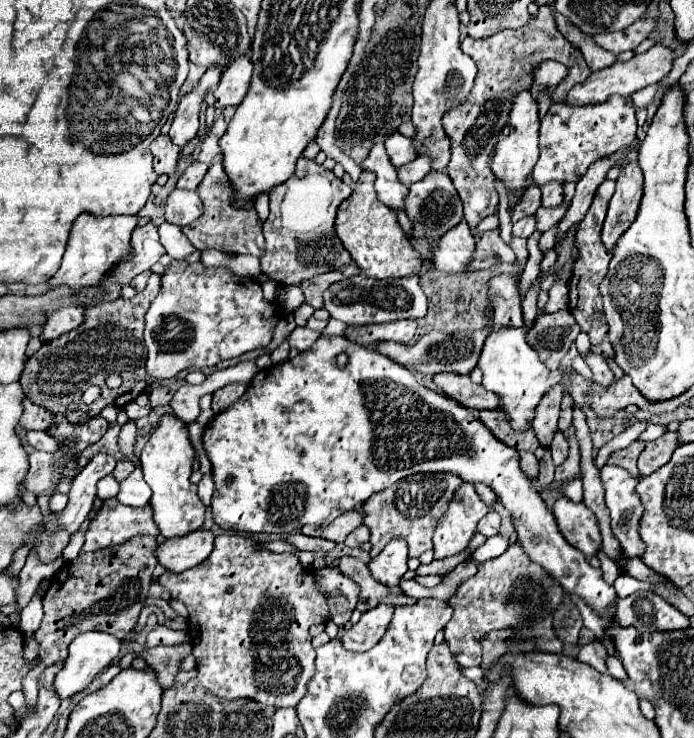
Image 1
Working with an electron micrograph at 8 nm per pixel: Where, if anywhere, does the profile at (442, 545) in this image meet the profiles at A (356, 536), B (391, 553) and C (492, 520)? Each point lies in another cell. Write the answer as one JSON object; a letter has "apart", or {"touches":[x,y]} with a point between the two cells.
{"A":"apart","B":"apart","C":{"touches":[481,518]}}

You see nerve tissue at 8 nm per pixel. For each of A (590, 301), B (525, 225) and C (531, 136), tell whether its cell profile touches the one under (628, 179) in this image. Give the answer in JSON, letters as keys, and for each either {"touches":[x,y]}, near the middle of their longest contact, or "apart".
{"A":{"touches":[604,219]},"B":"apart","C":"apart"}

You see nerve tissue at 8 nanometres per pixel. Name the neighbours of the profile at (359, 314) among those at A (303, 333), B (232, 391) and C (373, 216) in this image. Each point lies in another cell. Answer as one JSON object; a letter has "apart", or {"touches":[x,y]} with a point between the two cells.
{"A":"apart","B":"apart","C":{"touches":[387,277]}}

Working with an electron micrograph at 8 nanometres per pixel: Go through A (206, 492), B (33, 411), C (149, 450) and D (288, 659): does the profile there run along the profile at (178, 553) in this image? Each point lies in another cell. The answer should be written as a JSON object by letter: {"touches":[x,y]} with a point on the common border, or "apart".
{"A":"apart","B":"apart","C":{"touches":[184,535]},"D":{"touches":[197,564]}}

